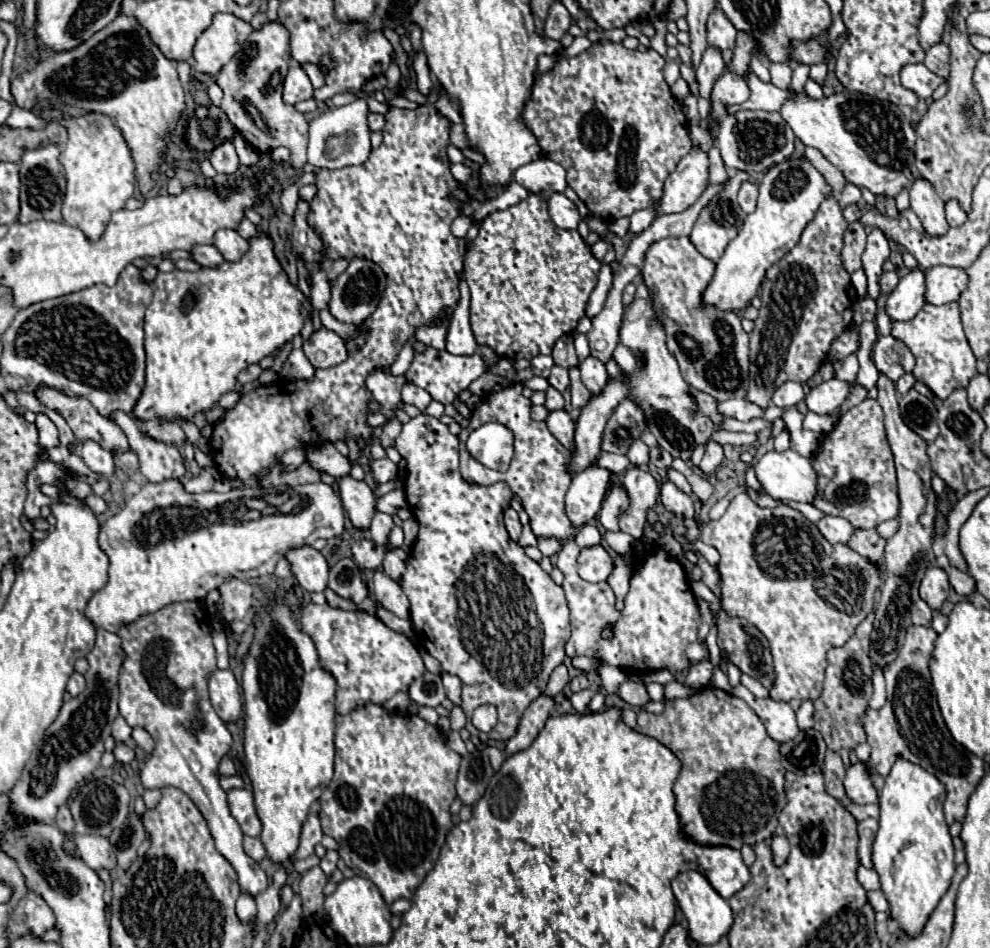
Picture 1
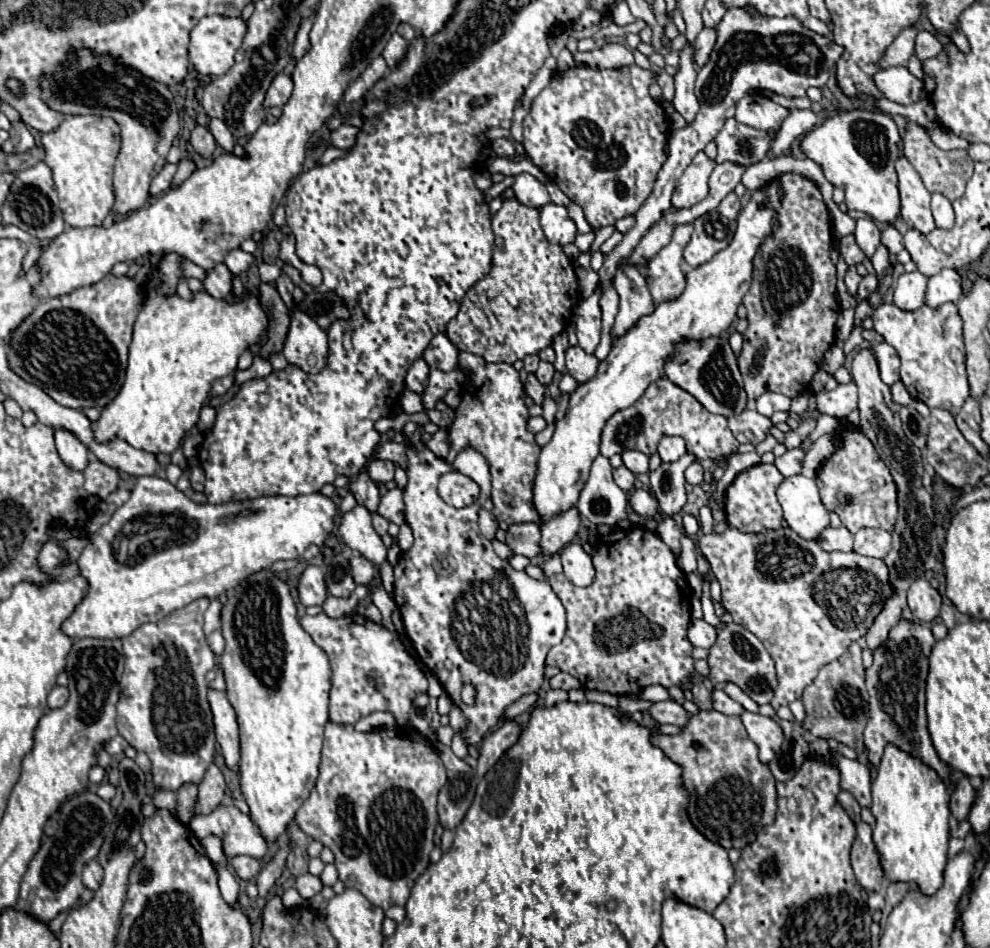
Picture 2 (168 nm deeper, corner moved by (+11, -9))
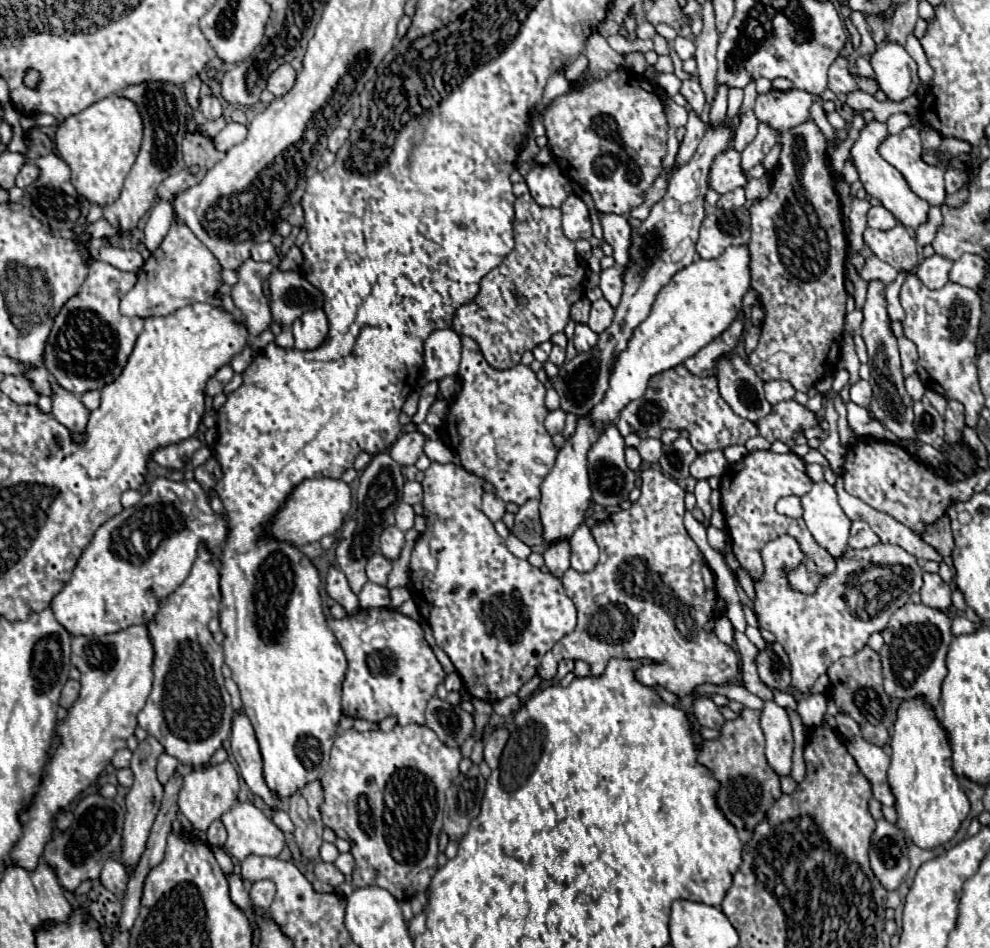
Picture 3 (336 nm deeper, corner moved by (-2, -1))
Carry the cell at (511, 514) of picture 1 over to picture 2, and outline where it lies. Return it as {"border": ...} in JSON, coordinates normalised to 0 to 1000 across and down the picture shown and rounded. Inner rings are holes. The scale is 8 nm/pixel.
{"border":[[[487,537],[483,543],[485,543],[485,547],[483,547],[485,560],[487,560],[495,571],[499,571],[499,564],[501,564],[501,560],[503,560],[503,550],[501,550],[501,545],[499,545],[495,539],[491,539],[491,537]]]}

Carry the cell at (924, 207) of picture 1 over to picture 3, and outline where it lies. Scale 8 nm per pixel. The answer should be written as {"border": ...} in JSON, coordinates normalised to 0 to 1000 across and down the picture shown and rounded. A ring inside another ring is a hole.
{"border":[[[918,121],[920,123],[920,132],[914,134],[910,140],[906,142],[898,142],[896,149],[892,149],[892,153],[888,153],[888,164],[898,170],[902,176],[906,176],[912,187],[916,189],[918,197],[932,208],[934,212],[938,212],[940,216],[953,216],[955,214],[955,193],[953,193],[953,178],[948,176],[940,176],[930,168],[932,155],[930,155],[930,147],[928,147],[928,134],[926,134],[926,121]]]}

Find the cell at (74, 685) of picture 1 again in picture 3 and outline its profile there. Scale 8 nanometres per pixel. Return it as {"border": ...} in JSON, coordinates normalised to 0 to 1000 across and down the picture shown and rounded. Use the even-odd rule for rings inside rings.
{"border":[[[70,716],[68,720],[66,720],[66,725],[64,725],[64,731],[62,731],[62,746],[64,748],[70,748],[76,739],[78,739],[78,735],[80,735],[80,718],[74,718],[74,716]]]}

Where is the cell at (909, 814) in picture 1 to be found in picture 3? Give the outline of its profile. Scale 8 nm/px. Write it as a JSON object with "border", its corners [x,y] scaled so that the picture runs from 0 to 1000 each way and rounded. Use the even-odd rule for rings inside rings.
{"border":[[[932,735],[910,739],[900,780],[898,828],[906,843],[906,870],[930,896],[942,896],[957,889],[979,858],[979,843],[971,834],[961,809],[961,784],[951,767],[944,748],[934,744]]]}

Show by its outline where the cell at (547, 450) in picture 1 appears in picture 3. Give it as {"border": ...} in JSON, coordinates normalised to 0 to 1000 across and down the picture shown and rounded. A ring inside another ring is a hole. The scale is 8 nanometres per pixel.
{"border":[[[466,355],[468,360],[468,377],[462,391],[464,398],[464,412],[460,423],[454,429],[449,450],[445,455],[445,461],[462,476],[468,493],[482,503],[488,503],[492,509],[500,514],[500,520],[508,528],[518,528],[522,533],[528,533],[532,526],[544,524],[544,514],[548,509],[548,503],[557,497],[557,491],[563,482],[563,472],[557,465],[557,459],[548,450],[548,444],[555,436],[551,429],[551,406],[542,400],[542,396],[536,391],[536,387],[524,383],[518,389],[502,391],[492,385],[488,379],[482,362],[476,355]]]}

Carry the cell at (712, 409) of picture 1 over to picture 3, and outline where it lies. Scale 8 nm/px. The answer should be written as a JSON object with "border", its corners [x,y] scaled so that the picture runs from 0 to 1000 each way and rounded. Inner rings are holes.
{"border":[[[684,385],[658,398],[654,415],[647,421],[631,427],[631,431],[625,436],[623,450],[629,461],[643,457],[647,463],[656,461],[656,457],[658,461],[666,463],[672,453],[694,453],[704,478],[732,474],[736,469],[751,469],[757,461],[767,459],[763,446],[742,438],[740,431],[730,423],[726,417],[724,398],[702,398],[692,389],[692,385]]]}

